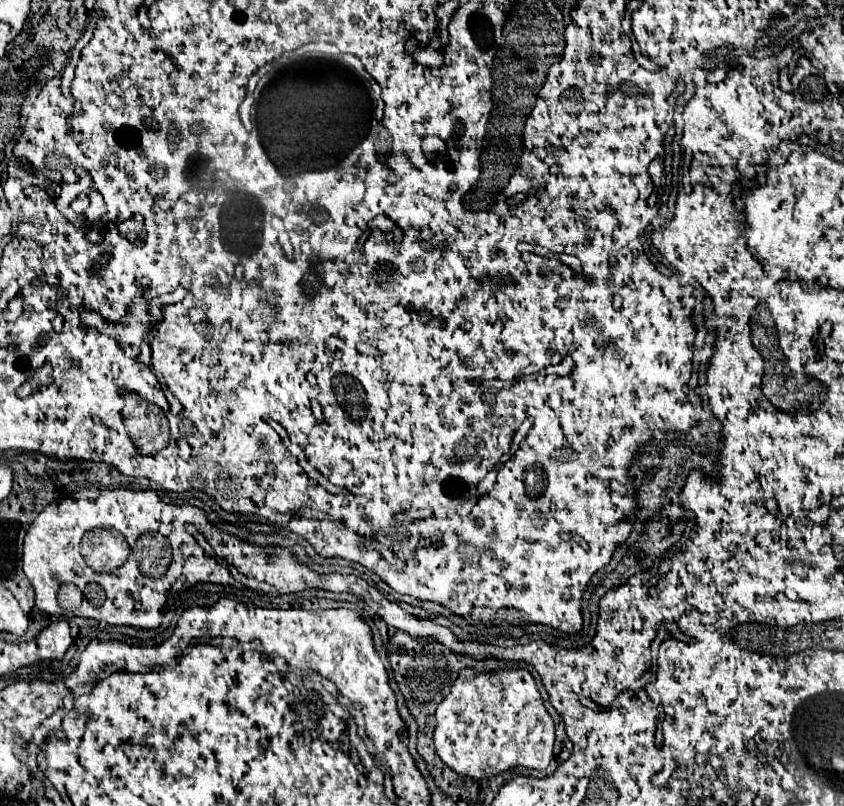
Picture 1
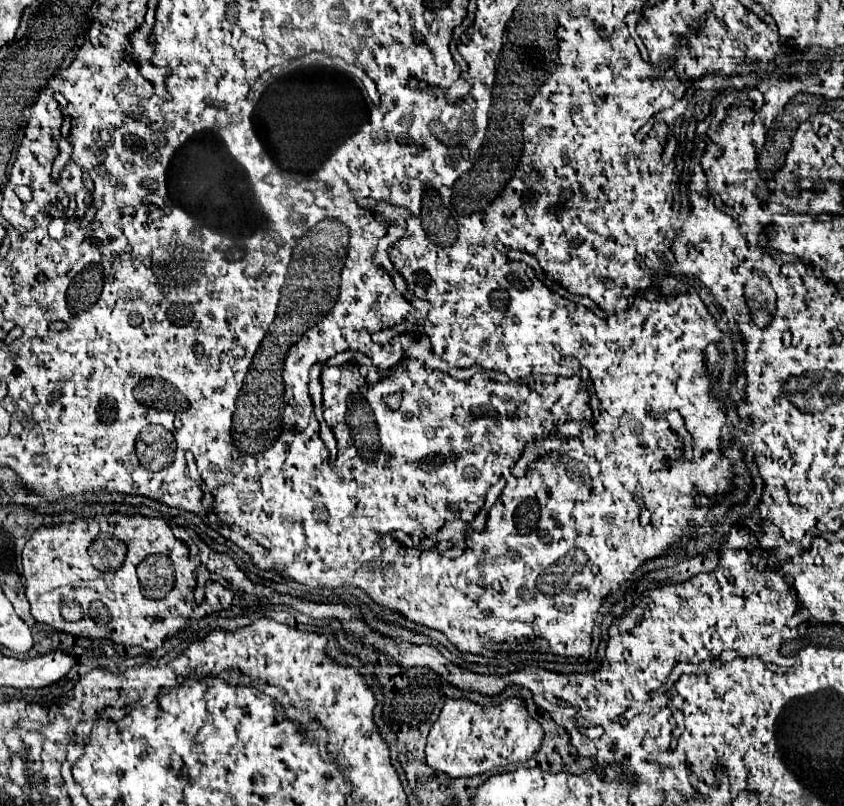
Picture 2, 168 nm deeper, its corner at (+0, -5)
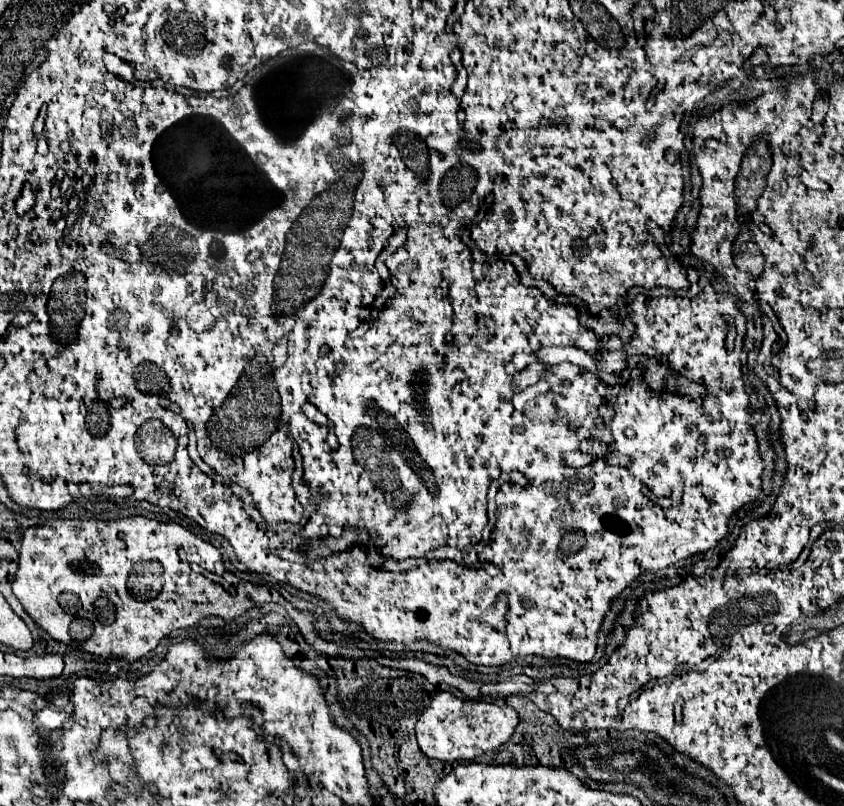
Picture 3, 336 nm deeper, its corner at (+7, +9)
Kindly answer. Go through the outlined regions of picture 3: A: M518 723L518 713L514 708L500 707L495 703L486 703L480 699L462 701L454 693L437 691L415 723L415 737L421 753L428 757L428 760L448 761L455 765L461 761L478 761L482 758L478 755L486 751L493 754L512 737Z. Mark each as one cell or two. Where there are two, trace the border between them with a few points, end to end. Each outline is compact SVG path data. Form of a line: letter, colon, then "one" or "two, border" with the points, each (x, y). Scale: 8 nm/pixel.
A: one

